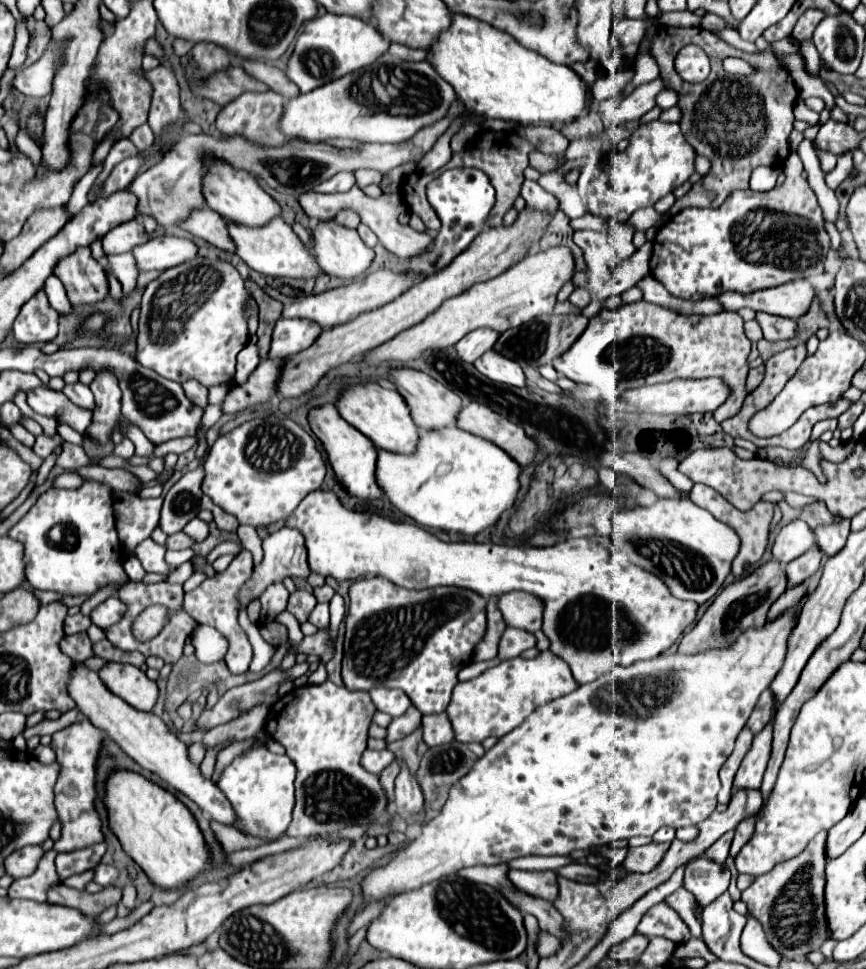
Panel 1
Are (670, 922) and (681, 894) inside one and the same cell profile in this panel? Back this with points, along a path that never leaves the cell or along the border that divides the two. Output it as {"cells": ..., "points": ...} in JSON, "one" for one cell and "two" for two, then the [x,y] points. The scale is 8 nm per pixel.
{"cells":"two","points":[[666,900],[666,903],[678,913],[681,920],[688,926],[692,937]]}

